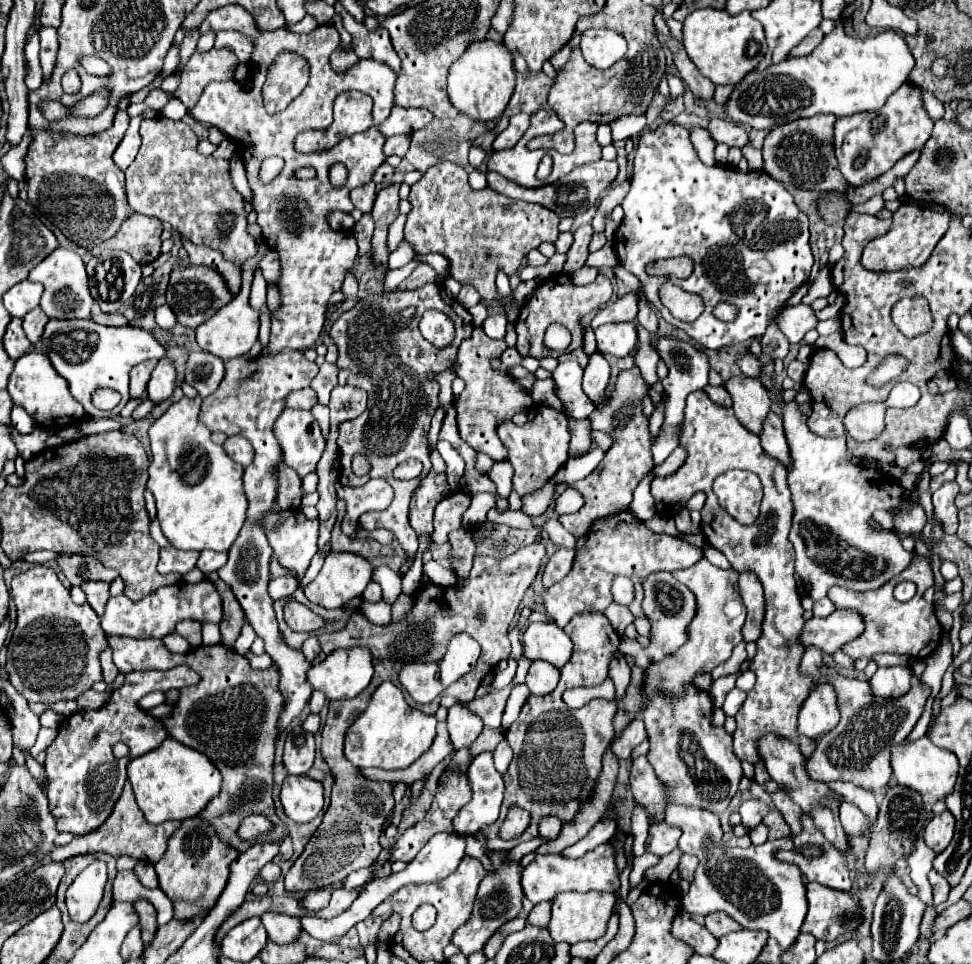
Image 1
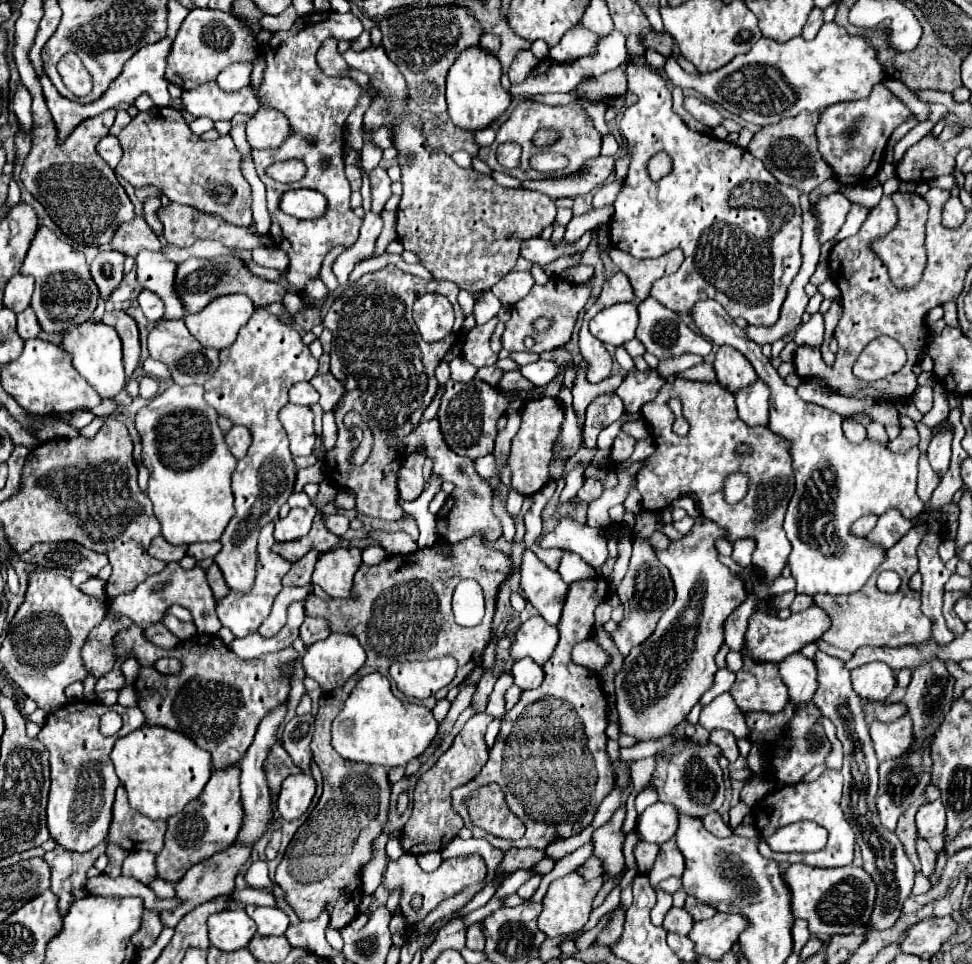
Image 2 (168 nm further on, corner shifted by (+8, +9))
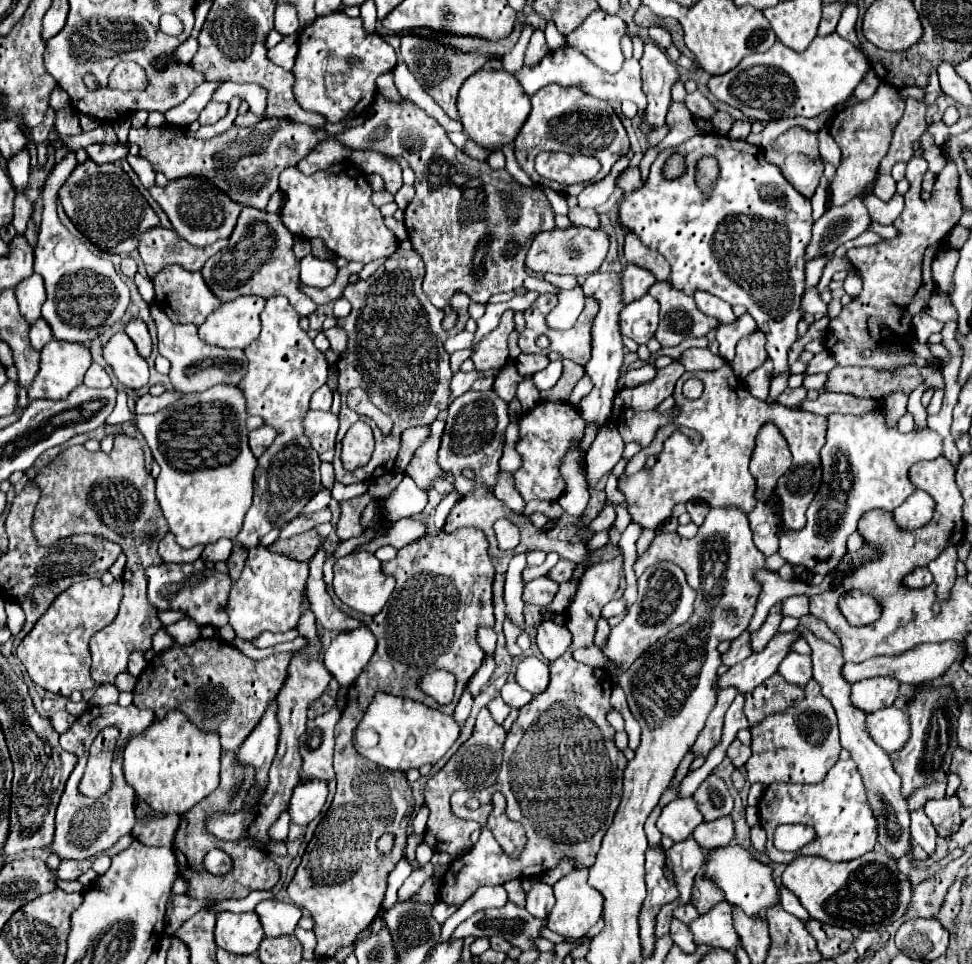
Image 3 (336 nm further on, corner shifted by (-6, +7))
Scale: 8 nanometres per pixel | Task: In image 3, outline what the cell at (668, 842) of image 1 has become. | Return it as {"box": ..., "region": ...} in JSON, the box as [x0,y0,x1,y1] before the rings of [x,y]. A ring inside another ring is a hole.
{"box":[658,797,702,841],"region":[[[692,797],[674,799],[668,803],[660,817],[658,817],[658,829],[662,835],[670,837],[672,841],[682,841],[692,835],[692,831],[702,823],[702,813],[698,811],[698,805]]]}

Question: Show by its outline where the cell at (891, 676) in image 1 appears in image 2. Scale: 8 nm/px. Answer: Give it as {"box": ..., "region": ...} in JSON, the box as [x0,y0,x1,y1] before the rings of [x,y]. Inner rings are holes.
{"box":[852,663,896,701],"region":[[[866,663],[852,671],[852,685],[860,699],[884,701],[896,687],[896,675],[884,663]]]}

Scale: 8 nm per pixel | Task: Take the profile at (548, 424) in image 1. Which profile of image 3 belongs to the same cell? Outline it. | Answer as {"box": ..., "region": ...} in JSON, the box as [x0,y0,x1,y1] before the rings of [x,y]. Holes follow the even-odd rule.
{"box":[510,401,586,501],"region":[[[540,401],[534,409],[524,411],[520,415],[518,427],[520,427],[520,437],[516,443],[516,451],[522,457],[522,465],[520,469],[510,473],[514,479],[514,487],[518,489],[524,501],[530,501],[530,499],[556,501],[566,487],[564,477],[560,473],[560,465],[568,449],[580,443],[584,435],[584,427],[586,427],[584,419],[576,411],[576,407],[572,407],[570,403]]]}

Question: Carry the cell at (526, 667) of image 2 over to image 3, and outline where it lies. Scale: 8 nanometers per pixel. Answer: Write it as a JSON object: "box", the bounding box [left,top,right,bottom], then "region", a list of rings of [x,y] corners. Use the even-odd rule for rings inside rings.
{"box":[516,657,550,695],"region":[[[524,657],[516,667],[516,683],[530,691],[532,695],[538,695],[546,689],[550,679],[550,669],[544,661],[538,657]]]}

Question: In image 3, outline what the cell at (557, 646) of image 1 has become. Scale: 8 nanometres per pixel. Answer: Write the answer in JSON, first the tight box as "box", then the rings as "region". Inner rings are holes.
{"box":[536,621,572,661],"region":[[[542,621],[538,625],[538,637],[536,643],[542,651],[542,655],[548,661],[558,659],[572,643],[572,635],[564,625],[556,625],[554,621]]]}

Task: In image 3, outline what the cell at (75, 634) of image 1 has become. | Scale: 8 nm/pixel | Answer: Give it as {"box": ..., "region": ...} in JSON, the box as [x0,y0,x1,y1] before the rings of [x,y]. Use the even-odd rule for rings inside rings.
{"box":[18,579,122,697],"region":[[[86,579],[74,583],[60,593],[50,609],[38,619],[34,629],[18,645],[18,657],[24,663],[30,679],[46,691],[70,697],[74,691],[86,691],[96,687],[90,677],[90,639],[110,625],[118,615],[122,599],[122,581],[102,585],[100,579]]]}

